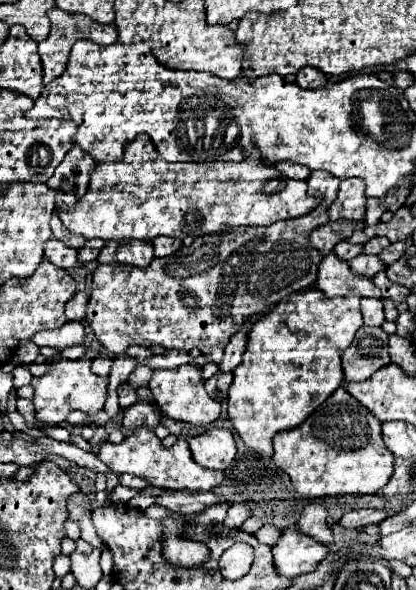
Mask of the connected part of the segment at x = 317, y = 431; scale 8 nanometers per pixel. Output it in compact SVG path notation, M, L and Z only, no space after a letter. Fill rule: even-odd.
M344 387L336 389L302 425L278 433L272 459L290 477L296 493L310 499L380 493L394 471L394 455L382 443L380 421Z

